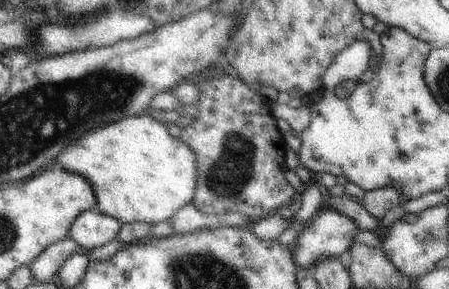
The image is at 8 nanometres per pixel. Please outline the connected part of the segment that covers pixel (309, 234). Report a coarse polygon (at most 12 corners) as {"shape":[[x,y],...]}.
{"shape":[[324,209],[297,236],[295,265],[347,252],[361,233],[337,210]]}

